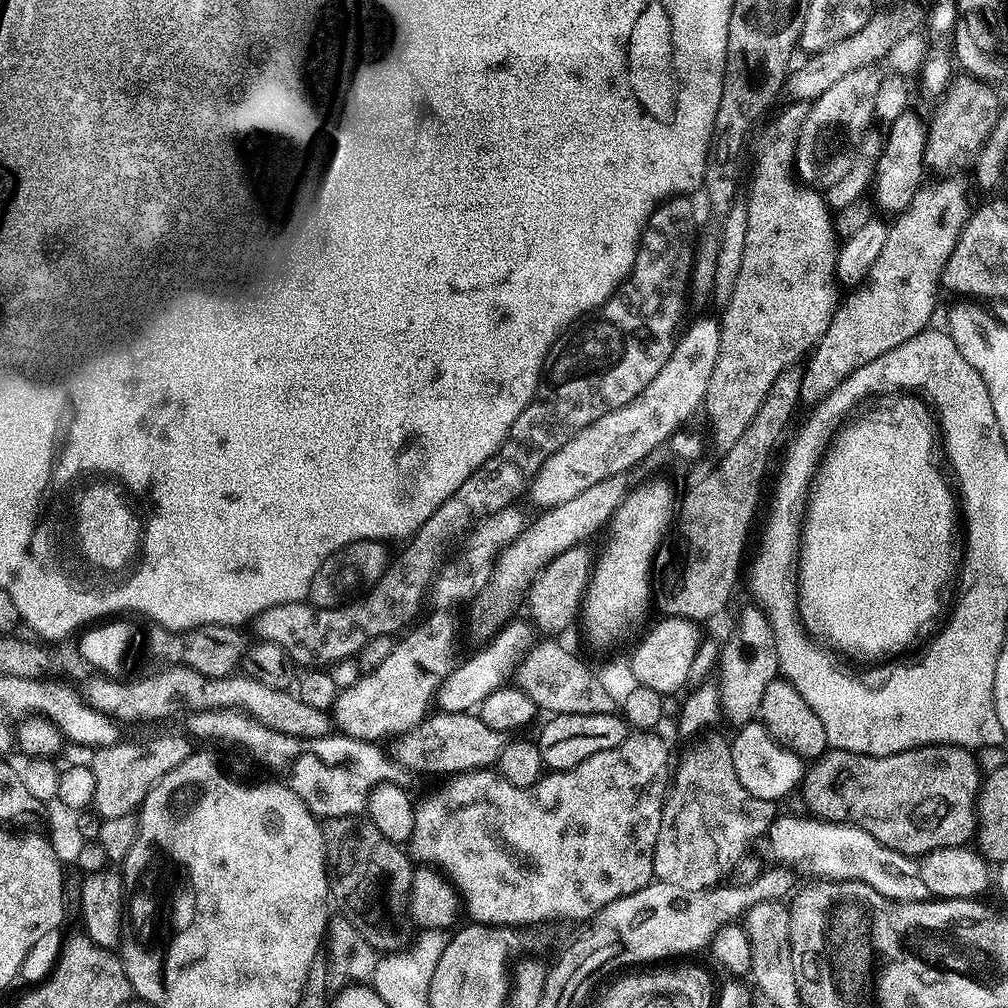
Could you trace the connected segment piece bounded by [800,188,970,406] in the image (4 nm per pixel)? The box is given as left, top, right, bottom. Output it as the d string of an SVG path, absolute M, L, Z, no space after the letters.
M924 188L914 194L908 211L899 213L893 219L896 221L893 222L892 229L885 231L881 253L878 254L868 277L848 294L845 301L843 299L839 303L832 314L828 329L821 334L820 341L807 357L802 368L801 405L817 405L860 367L877 363L882 354L894 350L894 346L902 346L902 342L914 338L933 323L932 311L936 308L936 288L938 292L940 275L969 215L968 200L960 188L942 188L934 192L928 192Z

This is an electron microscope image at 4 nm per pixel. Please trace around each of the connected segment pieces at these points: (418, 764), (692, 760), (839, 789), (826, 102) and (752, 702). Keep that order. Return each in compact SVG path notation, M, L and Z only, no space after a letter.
M440 710L429 714L414 730L405 732L397 744L400 745L394 751L394 756L399 763L401 760L414 772L429 772L432 776L451 778L457 774L491 769L504 753L506 736L498 730L490 730L490 726L486 726L486 722L472 712Z
M709 735L688 751L672 778L669 794L665 799L663 816L659 822L658 842L655 843L653 877L661 884L681 887L682 890L702 890L715 887L735 871L736 864L747 853L748 844L756 837L763 837L778 815L775 801L754 798L738 781L732 762L729 741Z
M927 744L889 756L867 756L833 748L811 761L804 773L802 793L813 817L832 824L853 824L866 830L897 857L923 858L939 848L962 848L978 831L976 800L980 797L982 771L973 753L953 744Z
M875 64L859 67L843 75L830 90L808 104L808 113L804 115L800 133L796 135L794 172L809 189L834 187L857 167L856 155L876 116L878 86L882 86L885 77L884 69Z
M752 603L741 610L732 637L723 641L718 661L718 670L724 674L724 681L718 684L720 705L726 720L735 726L753 723L759 717L762 694L766 694L766 686L777 679L780 671L774 628L770 626L767 611L759 603Z

